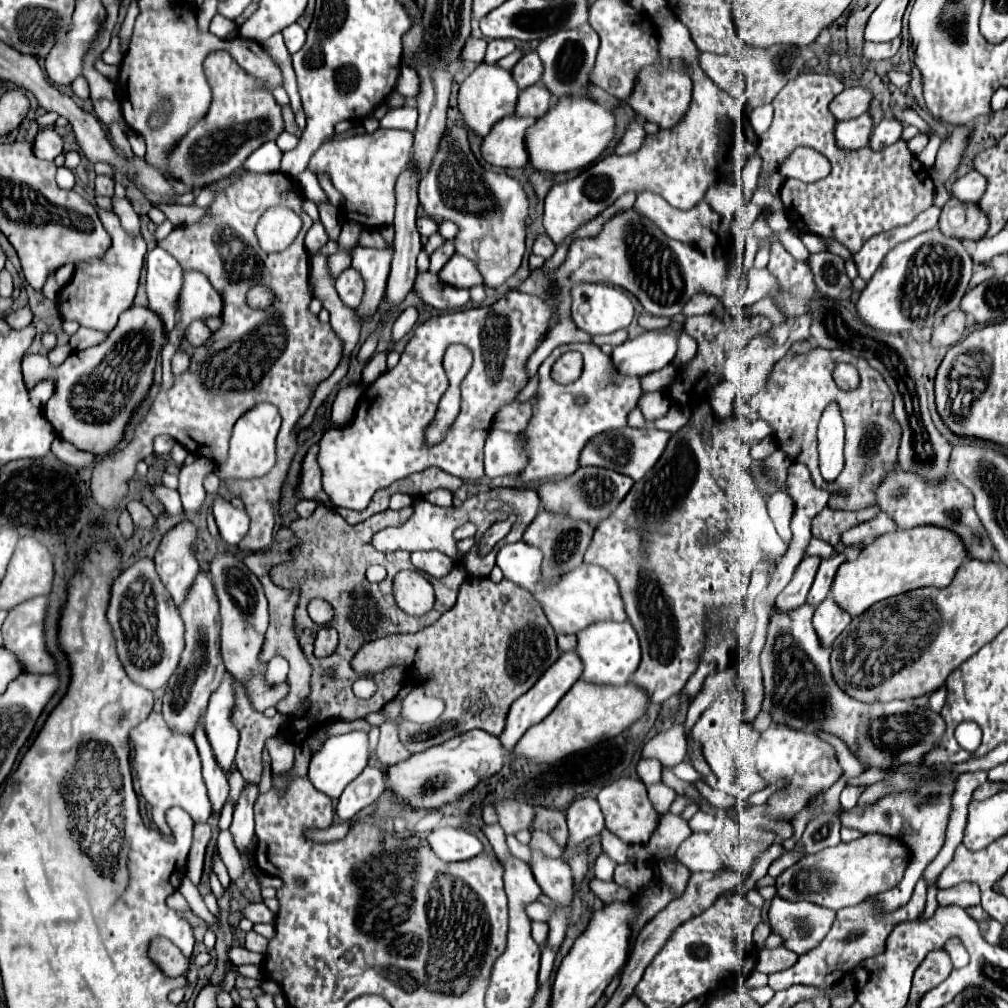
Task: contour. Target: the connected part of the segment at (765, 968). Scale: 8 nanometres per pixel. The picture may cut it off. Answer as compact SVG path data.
M778 947L778 949L762 949L760 955L758 955L758 965L756 969L762 971L762 973L776 973L776 971L782 971L782 969L788 969L796 963L798 955L784 949L784 947Z

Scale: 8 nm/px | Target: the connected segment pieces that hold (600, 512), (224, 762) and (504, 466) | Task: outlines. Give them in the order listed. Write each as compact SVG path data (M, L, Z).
M580 467L574 475L562 481L542 485L538 489L538 495L542 501L542 509L554 511L554 513L566 513L572 519L588 521L590 525L596 527L604 517L608 517L618 507L618 503L626 497L632 485L634 481L622 473L602 469L602 467Z
M226 673L220 687L212 693L206 715L202 719L202 723L206 727L206 735L214 749L214 755L226 773L234 761L238 737L240 737L238 729L232 723L234 703L236 703L234 683L232 683L230 673Z
M490 429L484 447L484 473L488 477L514 475L526 465L526 457L520 455L518 435Z

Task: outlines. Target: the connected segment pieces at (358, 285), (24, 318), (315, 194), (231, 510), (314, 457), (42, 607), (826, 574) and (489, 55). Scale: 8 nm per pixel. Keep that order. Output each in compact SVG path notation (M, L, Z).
M354 269L342 271L340 277L336 279L336 291L338 291L342 303L346 303L350 309L356 309L362 299L362 293L364 293L362 277Z
M22 307L22 309L16 309L12 311L8 317L6 317L6 323L12 327L12 329L24 329L28 327L32 321L32 313L28 307Z
M304 169L302 173L298 173L298 175L294 177L294 181L296 181L298 189L300 189L308 199L312 199L314 203L320 203L320 201L326 199L326 193L324 193L322 187L318 185L318 179L316 179L314 173L310 173L310 169Z
M220 497L214 503L214 519L216 519L222 539L228 545L238 545L242 537L246 537L248 527L250 527L248 513L244 509L232 507L226 499L220 499Z
M312 445L304 457L302 465L302 485L298 489L298 495L304 499L312 499L324 505L332 505L330 497L322 489L322 471L318 465L318 445Z
M44 595L34 597L30 601L24 601L22 605L16 605L14 609L10 609L10 613L2 625L4 647L12 649L20 657L26 673L54 673L58 667L56 659L46 649L46 633L44 633L46 609L48 609L48 597L44 597Z
M836 553L834 557L828 557L828 559L822 559L822 563L820 563L820 567L818 567L818 573L816 573L816 579L814 579L814 583L812 583L812 589L810 589L810 593L808 593L808 605L818 605L818 603L822 603L826 597L828 597L828 593L830 593L830 589L832 589L832 581L834 581L834 575L836 575L836 571L838 571L838 567L844 563L846 559L844 559L844 553Z
M506 39L490 41L484 61L486 61L486 63L498 63L502 57L510 55L514 49L516 49L516 43L514 43L514 41L506 41Z

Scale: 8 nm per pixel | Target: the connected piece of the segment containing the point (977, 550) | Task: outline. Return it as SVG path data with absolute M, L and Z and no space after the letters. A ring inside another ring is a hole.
M896 461L876 489L876 503L884 513L888 513L896 521L898 529L912 529L918 525L938 525L938 527L950 529L956 535L960 535L962 541L966 543L972 559L982 559L982 561L992 559L994 549L992 549L992 543L988 539L986 529L982 527L982 523L974 511L974 497L952 475L946 475L940 483L932 483L932 481L926 481L926 477L922 477L918 473L902 471ZM902 487L908 489L906 497L902 497L898 501L892 499L894 491L902 489Z

